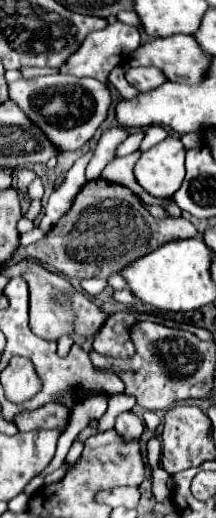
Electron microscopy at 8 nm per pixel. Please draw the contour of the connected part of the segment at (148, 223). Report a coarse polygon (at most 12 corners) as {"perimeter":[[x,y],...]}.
{"perimeter":[[84,184],[30,256],[68,278],[108,278],[176,238],[136,192]]}

